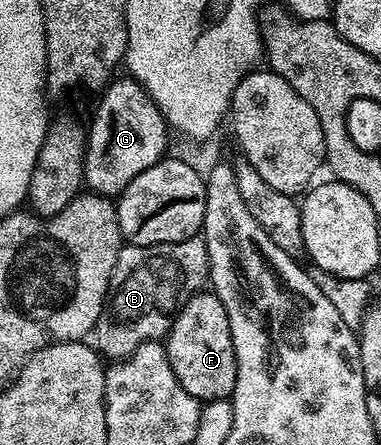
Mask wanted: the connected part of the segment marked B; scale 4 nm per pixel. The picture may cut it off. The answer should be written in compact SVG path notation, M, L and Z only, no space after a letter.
M203 237L161 246L121 245L104 307L90 335L95 349L105 359L123 360L147 342L167 339L180 309L201 293L207 282L208 253Z

